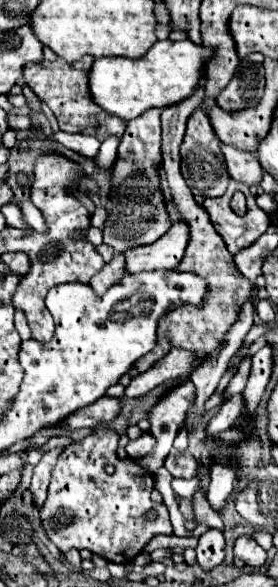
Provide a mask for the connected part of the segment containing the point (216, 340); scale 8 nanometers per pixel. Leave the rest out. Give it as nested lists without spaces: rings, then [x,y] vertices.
[[[199,86],[199,90],[195,90],[195,94],[175,106],[169,106],[167,110],[161,110],[161,126],[163,126],[163,168],[167,172],[167,180],[169,186],[173,190],[173,198],[175,198],[175,206],[177,212],[181,214],[181,220],[185,220],[191,228],[191,240],[189,246],[185,250],[185,256],[181,260],[181,264],[177,266],[177,270],[187,270],[193,274],[203,276],[211,288],[207,292],[207,300],[203,302],[203,308],[195,308],[195,306],[179,306],[173,312],[169,312],[161,324],[159,324],[159,338],[157,338],[157,348],[153,348],[149,354],[145,354],[143,358],[139,358],[135,362],[135,370],[145,372],[149,370],[163,354],[169,352],[169,346],[177,346],[177,348],[187,348],[187,350],[201,350],[201,352],[213,352],[215,348],[221,346],[221,340],[225,336],[225,332],[235,324],[237,314],[243,306],[243,302],[249,298],[251,294],[251,284],[249,280],[239,274],[233,256],[229,254],[223,238],[215,232],[205,208],[201,208],[189,186],[185,184],[181,170],[179,170],[179,146],[183,142],[183,134],[185,134],[185,124],[187,118],[191,116],[193,110],[199,108],[199,104],[203,102],[203,86]]]

